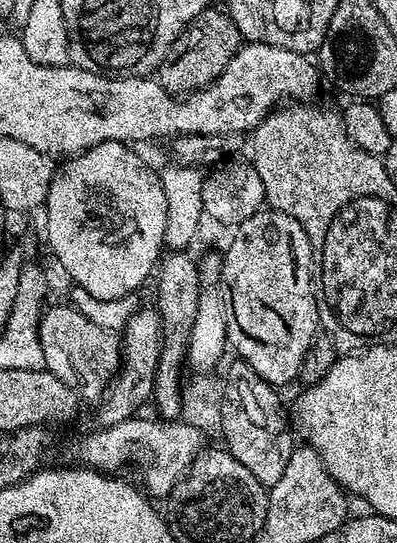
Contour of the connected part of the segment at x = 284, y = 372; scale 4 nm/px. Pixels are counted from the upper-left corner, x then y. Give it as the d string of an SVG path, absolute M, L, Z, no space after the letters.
M262 209L236 228L237 236L223 251L220 282L227 292L229 318L227 339L238 351L240 362L251 365L263 381L284 388L284 383L298 378L304 358L319 334L321 313L319 295L315 290L315 252L303 225L294 215L279 209Z

